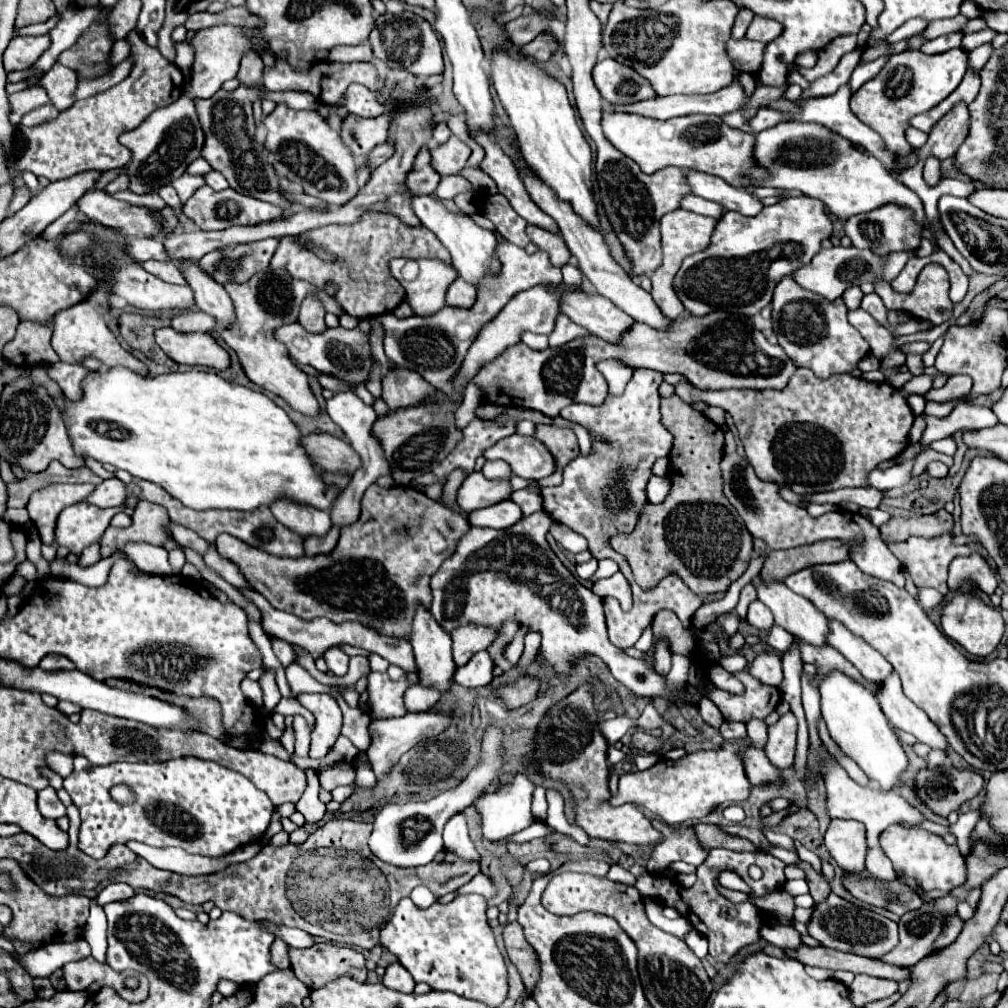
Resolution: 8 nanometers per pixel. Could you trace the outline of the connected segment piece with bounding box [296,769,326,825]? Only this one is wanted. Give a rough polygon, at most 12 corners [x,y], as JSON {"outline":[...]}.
{"outline":[[306,769],[308,787],[296,809],[306,823],[316,825],[326,815],[318,799],[320,785],[314,769]]}

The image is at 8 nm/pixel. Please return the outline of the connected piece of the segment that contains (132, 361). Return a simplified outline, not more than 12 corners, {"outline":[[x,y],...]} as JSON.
{"outline":[[108,285],[54,315],[52,347],[64,363],[106,367],[138,361],[106,327]]}

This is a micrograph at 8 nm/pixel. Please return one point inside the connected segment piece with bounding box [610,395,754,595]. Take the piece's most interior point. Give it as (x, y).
(695, 533)

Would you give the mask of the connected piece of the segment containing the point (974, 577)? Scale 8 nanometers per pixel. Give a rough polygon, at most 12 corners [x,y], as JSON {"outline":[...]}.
{"outline":[[978,553],[954,557],[948,587],[968,583],[988,595],[998,587],[994,571]]}

